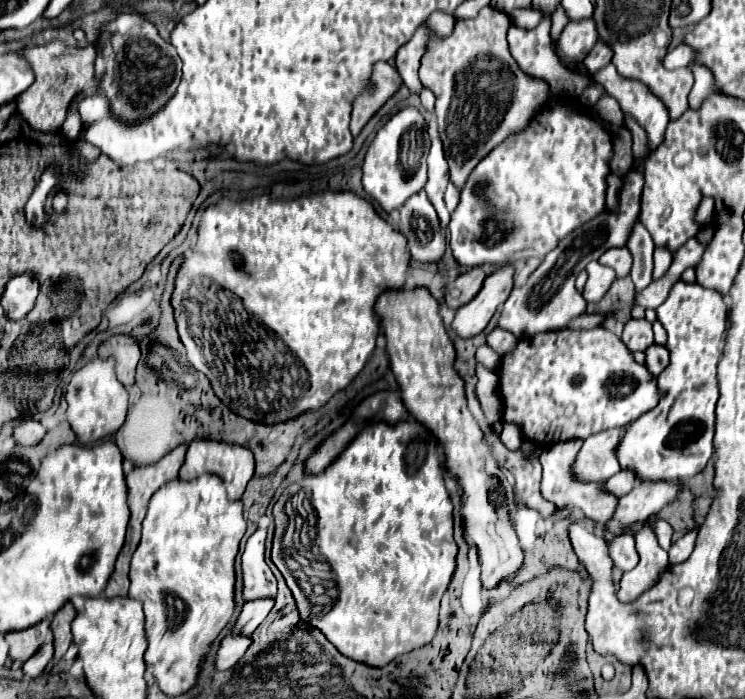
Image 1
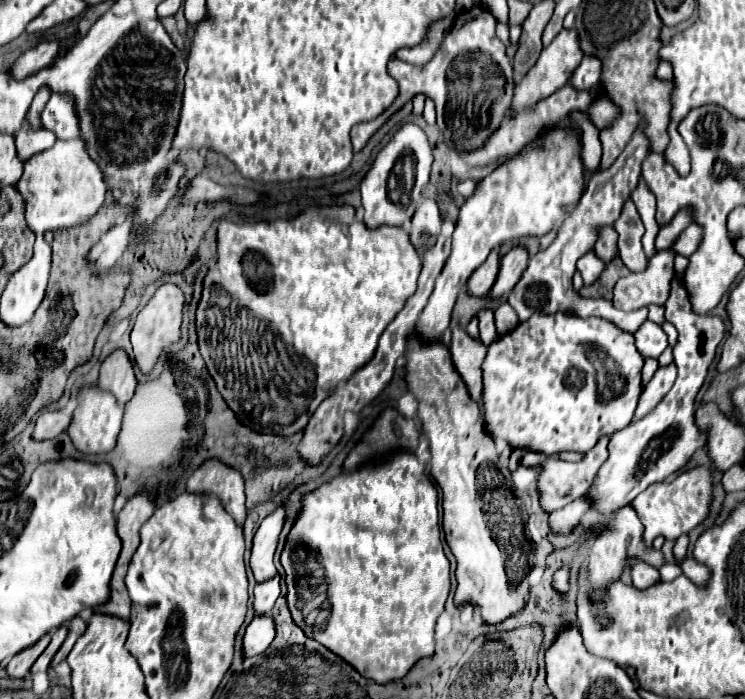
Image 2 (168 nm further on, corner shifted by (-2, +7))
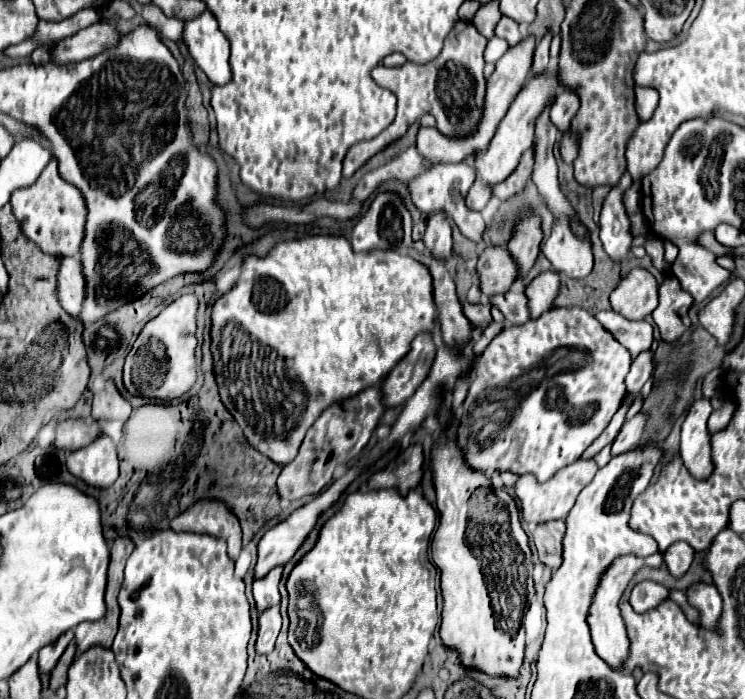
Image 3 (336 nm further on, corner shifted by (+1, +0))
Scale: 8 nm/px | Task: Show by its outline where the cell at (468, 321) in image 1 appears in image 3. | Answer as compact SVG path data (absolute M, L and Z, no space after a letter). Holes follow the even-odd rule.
M525 216L517 228L515 228L515 234L507 246L513 262L517 264L517 272L519 272L519 278L523 278L531 266L535 264L537 260L537 254L539 254L539 246L541 246L541 240L543 240L543 232L541 232L541 222L537 216Z

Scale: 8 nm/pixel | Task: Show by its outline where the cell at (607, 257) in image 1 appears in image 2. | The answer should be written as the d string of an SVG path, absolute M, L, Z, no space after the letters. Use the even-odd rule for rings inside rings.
M602 227L598 231L598 239L594 243L594 253L602 259L602 261L612 261L612 257L616 255L616 231L612 227Z

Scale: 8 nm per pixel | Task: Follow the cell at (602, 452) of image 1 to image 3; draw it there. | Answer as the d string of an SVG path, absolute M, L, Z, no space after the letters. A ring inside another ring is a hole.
M577 460L575 464L569 464L567 468L559 470L547 482L537 482L537 478L529 476L529 474L519 476L519 480L515 484L515 498L519 502L523 520L527 520L529 524L541 524L541 522L547 522L547 520L567 516L567 512L573 508L581 488L585 488L585 484L589 484L589 480L593 480L597 470L599 470L599 466L597 466L595 460Z

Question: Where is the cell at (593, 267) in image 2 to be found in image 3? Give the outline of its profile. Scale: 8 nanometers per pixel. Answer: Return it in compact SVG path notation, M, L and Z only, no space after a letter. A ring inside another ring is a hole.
M567 220L553 224L551 236L543 246L543 254L561 274L581 280L593 272L593 252L585 240L579 240L567 226Z

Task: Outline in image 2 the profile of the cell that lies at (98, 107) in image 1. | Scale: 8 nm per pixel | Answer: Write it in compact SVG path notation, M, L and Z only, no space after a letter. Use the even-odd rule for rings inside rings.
M52 95L40 113L40 123L44 129L52 129L58 139L80 137L74 99L70 95Z

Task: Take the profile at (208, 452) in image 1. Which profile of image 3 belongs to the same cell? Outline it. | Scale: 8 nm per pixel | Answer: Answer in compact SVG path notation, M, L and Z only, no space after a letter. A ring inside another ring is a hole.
M201 500L193 502L183 514L171 520L173 530L183 532L201 532L221 536L229 544L229 556L235 560L241 552L241 522L239 518L219 500Z

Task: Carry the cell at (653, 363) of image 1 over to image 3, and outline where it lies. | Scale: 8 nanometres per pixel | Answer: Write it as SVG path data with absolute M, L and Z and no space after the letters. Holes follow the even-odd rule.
M637 412L631 420L627 420L621 428L621 432L617 434L615 442L613 442L613 448L611 448L611 454L621 454L621 452L627 452L631 450L643 436L645 432L645 426L647 426L647 420L649 420L649 414L647 412Z

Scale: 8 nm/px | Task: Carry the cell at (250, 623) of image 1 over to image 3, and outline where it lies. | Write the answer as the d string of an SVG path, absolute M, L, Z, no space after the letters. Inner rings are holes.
M273 568L267 576L253 582L253 598L257 604L257 610L263 612L265 608L271 608L273 604L279 604L279 580L281 580L283 568Z

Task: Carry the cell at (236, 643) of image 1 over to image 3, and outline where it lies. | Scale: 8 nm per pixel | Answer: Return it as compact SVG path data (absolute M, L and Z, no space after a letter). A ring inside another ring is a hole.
M271 606L259 614L259 630L257 630L257 640L255 640L257 654L269 654L275 648L279 630L281 630L279 606Z

